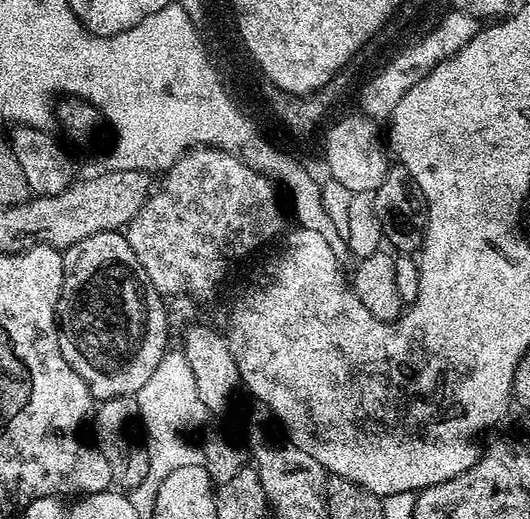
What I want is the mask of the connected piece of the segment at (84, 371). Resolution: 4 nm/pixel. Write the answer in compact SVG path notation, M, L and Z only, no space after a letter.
M119 231L99 232L90 238L82 238L82 242L74 242L69 248L63 249L62 255L64 258L64 281L62 282L62 294L58 298L58 306L56 307L58 342L62 350L62 358L66 358L68 365L87 382L88 391L97 401L118 398L119 396L135 396L137 392L142 390L142 386L146 386L146 378L150 378L150 374L154 374L158 362L162 362L165 351L169 347L170 331L167 324L167 310L160 291L150 282L146 270L142 270L142 262L138 262L134 250L130 250L127 235L121 234Z

